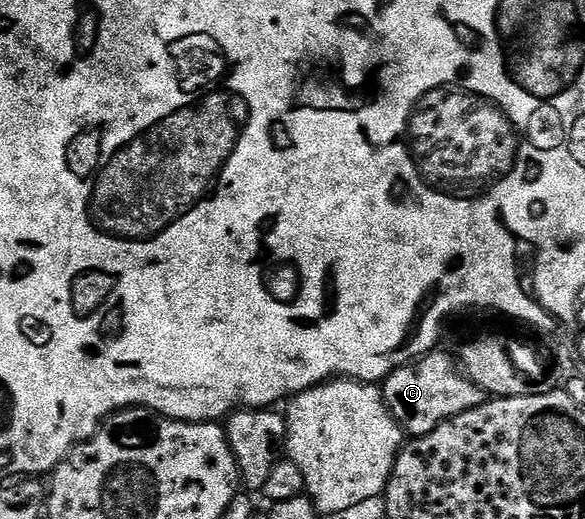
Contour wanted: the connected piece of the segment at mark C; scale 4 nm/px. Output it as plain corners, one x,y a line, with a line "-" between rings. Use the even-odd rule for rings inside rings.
438,353
423,354
416,364
396,367
380,386
388,412
392,412
403,431
414,438
422,438
444,420
460,416
460,412
468,412
488,398
486,391
466,377
461,369
450,367
448,355

